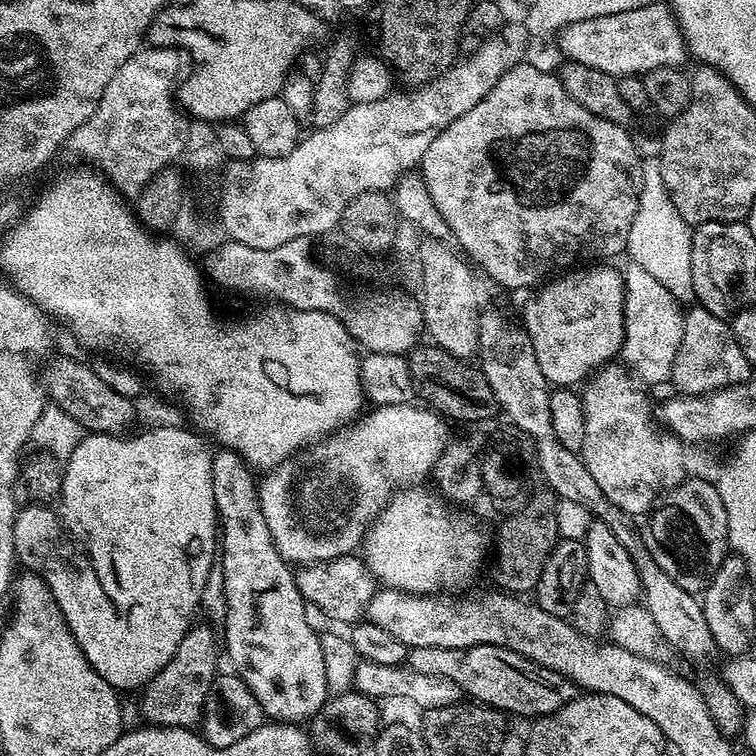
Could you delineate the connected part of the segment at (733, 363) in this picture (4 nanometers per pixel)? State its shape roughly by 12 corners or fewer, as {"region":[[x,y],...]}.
{"region":[[684,312],[670,384],[698,395],[754,372],[725,317]]}

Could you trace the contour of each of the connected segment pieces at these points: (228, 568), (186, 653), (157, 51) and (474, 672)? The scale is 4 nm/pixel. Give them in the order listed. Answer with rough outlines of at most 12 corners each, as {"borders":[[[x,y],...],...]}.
{"borders":[[[211,457],[222,640],[265,717],[330,699],[258,476]],[[197,623],[145,684],[140,712],[195,729],[222,644]],[[141,47],[70,141],[139,196],[185,155],[190,57]],[[502,646],[408,650],[407,667],[458,682],[505,714],[576,699],[567,676]]]}

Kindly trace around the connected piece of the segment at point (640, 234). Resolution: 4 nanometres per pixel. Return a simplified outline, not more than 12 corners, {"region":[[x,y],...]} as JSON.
{"region":[[659,155],[642,160],[626,249],[681,306],[695,301],[693,225],[674,210]]}

